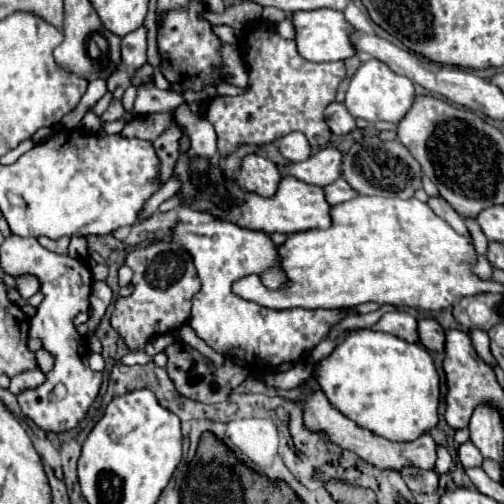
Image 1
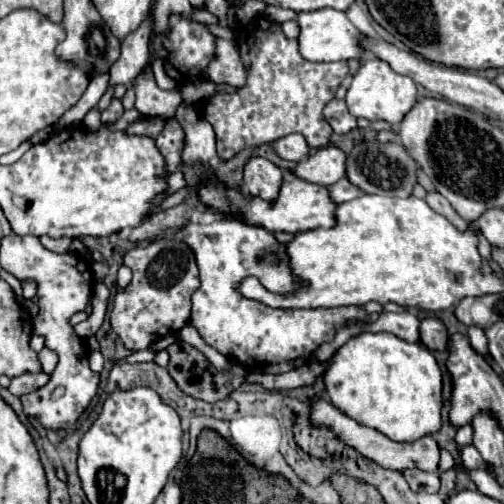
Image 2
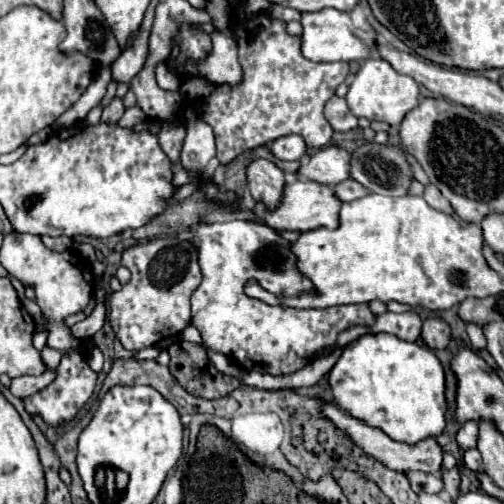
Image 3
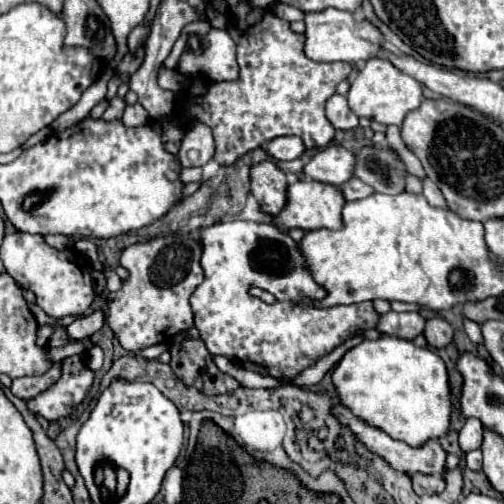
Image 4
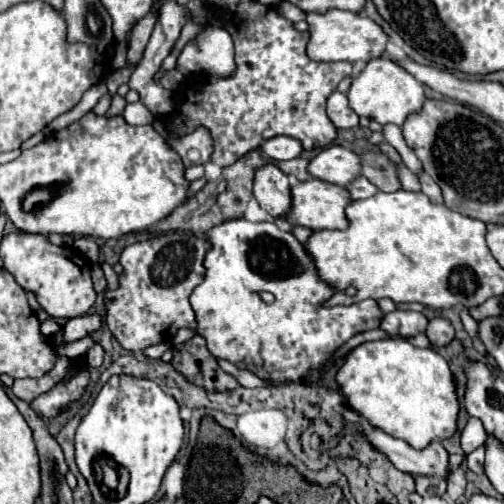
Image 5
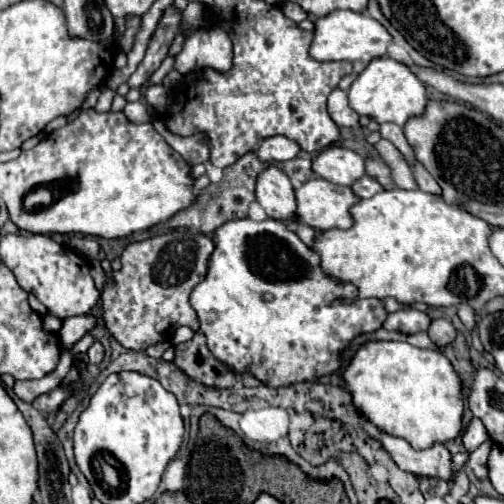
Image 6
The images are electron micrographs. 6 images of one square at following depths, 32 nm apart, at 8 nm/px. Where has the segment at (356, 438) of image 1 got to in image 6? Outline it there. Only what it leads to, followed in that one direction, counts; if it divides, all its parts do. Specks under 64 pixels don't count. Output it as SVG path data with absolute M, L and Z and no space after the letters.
M378 434L376 436L382 446L390 452L394 462L406 470L416 474L418 478L440 478L450 482L456 476L456 470L452 468L452 454L444 444L434 444L432 448L426 450L414 450L406 440L388 436L388 434Z

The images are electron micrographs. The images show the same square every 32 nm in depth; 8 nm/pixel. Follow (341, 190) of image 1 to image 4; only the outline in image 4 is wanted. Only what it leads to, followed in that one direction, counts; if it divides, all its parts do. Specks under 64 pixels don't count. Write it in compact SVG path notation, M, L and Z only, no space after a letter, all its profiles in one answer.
M350 178L346 184L340 186L342 194L346 200L358 200L358 198L366 198L366 196L372 196L372 188L368 188L368 184L364 184L362 180L356 180L356 178Z

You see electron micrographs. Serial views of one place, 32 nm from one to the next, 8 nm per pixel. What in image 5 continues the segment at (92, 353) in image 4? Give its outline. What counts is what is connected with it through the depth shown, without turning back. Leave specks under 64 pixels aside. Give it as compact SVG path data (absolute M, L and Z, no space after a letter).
M94 344L94 346L86 352L86 362L88 362L88 366L96 366L96 368L100 368L102 358L104 358L104 350L102 350L100 344Z

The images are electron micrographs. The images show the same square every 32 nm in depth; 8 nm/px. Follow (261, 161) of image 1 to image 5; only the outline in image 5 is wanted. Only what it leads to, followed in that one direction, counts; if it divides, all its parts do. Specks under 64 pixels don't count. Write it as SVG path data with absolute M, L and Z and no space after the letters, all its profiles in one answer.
M266 164L256 172L254 198L274 218L286 218L292 210L292 186L288 176L274 164Z

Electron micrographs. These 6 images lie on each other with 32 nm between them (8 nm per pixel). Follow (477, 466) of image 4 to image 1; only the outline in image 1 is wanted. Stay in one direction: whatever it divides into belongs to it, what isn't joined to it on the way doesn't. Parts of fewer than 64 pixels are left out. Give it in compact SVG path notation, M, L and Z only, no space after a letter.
M466 442L458 448L458 458L462 462L464 468L476 468L476 466L482 466L482 454L478 452L478 448L472 444L472 442Z

